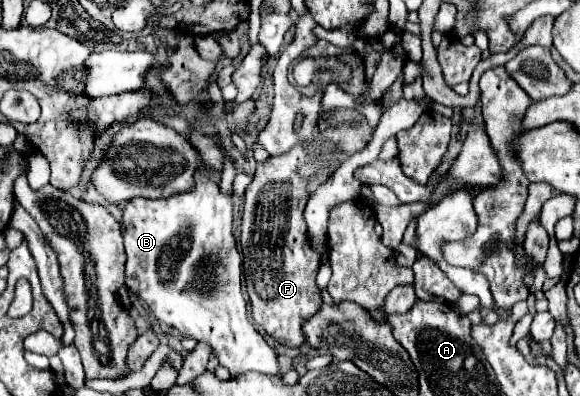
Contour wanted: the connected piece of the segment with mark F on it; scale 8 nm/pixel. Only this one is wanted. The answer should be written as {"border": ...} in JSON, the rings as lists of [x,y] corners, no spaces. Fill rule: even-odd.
{"border":[[[363,121],[359,127],[353,123],[329,127],[323,137],[327,139],[327,143],[321,141],[321,137],[317,135],[315,153],[311,159],[301,147],[293,147],[285,155],[271,157],[265,163],[257,163],[255,177],[245,191],[241,249],[247,293],[251,299],[251,315],[257,325],[267,327],[267,335],[291,349],[297,349],[305,343],[301,325],[323,305],[321,289],[315,285],[319,255],[311,249],[307,241],[307,223],[303,219],[303,211],[309,199],[309,175],[313,175],[331,159],[343,163],[343,159],[367,147],[373,137],[373,131],[369,123]],[[333,143],[341,145],[341,153],[337,157],[331,153]]]}

